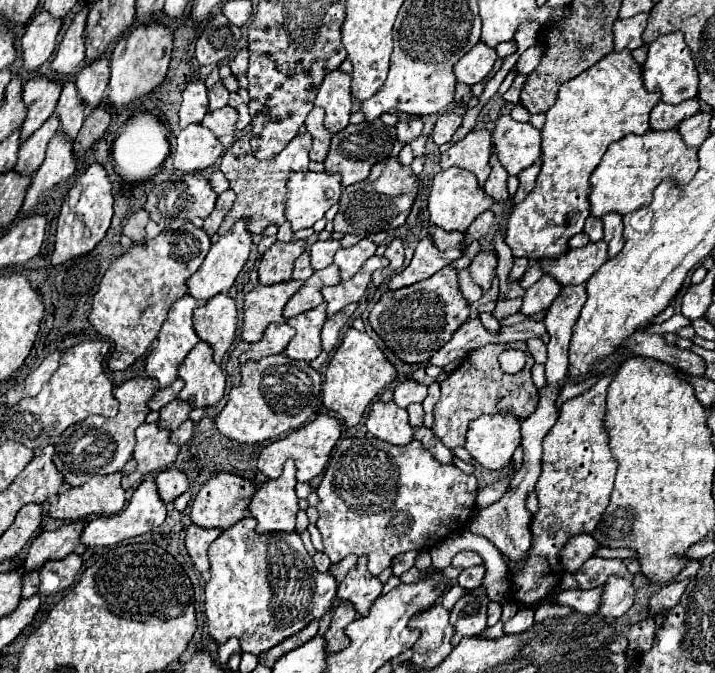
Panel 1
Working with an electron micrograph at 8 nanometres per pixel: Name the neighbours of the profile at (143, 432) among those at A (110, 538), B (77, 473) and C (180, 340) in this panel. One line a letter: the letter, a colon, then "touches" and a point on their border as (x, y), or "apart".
A: touches (143, 479)
B: touches (135, 439)
C: apart

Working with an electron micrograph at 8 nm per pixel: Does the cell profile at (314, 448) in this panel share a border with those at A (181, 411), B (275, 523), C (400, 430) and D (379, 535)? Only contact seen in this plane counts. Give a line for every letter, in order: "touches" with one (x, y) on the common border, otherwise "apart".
A: apart
B: touches (282, 469)
C: apart
D: touches (329, 456)

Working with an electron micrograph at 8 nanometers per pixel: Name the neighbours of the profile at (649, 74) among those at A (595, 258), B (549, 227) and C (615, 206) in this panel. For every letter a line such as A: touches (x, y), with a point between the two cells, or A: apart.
A: apart
B: touches (646, 87)
C: apart

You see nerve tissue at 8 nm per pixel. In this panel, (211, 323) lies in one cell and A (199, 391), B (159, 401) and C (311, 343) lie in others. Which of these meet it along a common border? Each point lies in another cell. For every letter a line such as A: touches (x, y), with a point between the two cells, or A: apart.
A: touches (212, 350)
B: apart
C: apart

